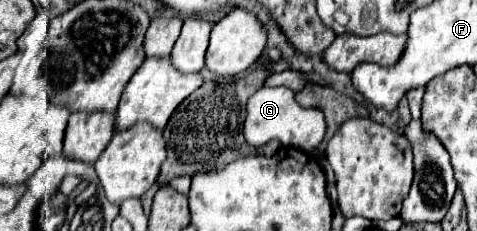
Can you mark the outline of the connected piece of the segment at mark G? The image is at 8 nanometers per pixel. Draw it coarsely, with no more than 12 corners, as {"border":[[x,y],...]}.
{"border":[[260,88],[244,136],[312,152],[326,134],[322,110],[288,88]]}

